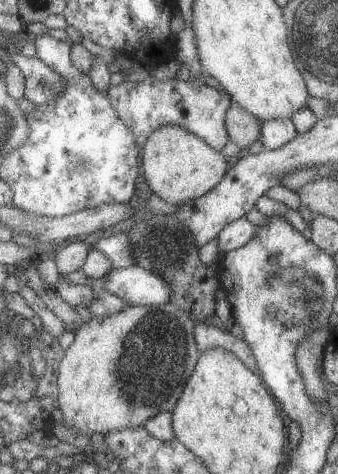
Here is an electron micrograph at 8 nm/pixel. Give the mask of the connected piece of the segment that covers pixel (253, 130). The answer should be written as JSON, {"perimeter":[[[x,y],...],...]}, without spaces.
{"perimeter":[[[233,101],[233,106],[231,106],[225,122],[228,125],[231,141],[242,152],[248,150],[255,140],[261,140],[263,136],[264,122],[257,119],[259,119],[257,116],[254,116],[249,110]]]}

